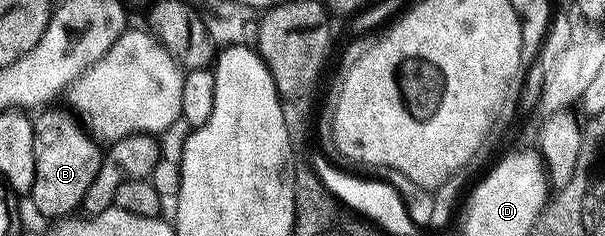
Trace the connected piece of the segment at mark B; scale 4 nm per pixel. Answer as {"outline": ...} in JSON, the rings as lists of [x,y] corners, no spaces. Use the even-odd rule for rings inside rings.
{"outline":[[[46,112],[39,114],[44,116],[36,115],[33,120],[35,177],[29,199],[35,203],[35,208],[41,215],[67,218],[74,213],[71,212],[74,208],[78,209],[82,205],[89,185],[93,178],[97,178],[97,170],[103,161],[103,152],[100,145],[73,122],[72,125],[65,117]]]}

